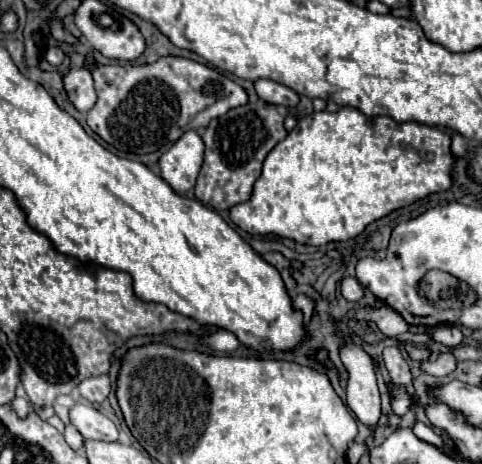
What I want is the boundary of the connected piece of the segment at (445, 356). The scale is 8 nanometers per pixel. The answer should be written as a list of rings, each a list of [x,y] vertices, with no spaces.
[[[443,352],[435,362],[423,362],[423,370],[433,374],[433,376],[447,376],[455,370],[457,366],[457,358],[451,352]]]

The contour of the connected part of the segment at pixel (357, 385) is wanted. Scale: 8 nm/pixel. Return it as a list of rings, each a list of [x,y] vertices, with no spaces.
[[[345,344],[341,346],[341,360],[349,372],[347,404],[359,422],[375,430],[381,416],[381,402],[371,356],[361,346]]]

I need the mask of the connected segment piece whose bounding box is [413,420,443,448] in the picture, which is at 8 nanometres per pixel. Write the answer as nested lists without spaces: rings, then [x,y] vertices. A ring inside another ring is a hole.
[[[419,420],[413,424],[413,434],[415,434],[417,438],[421,438],[421,440],[429,442],[429,444],[437,444],[437,446],[441,446],[441,448],[443,448],[443,442],[441,442],[439,434],[435,434],[429,426],[425,426],[425,424],[423,424],[423,422],[419,422]]]

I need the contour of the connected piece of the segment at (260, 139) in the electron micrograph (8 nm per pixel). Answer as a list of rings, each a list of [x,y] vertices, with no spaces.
[[[263,100],[249,102],[241,108],[229,110],[225,116],[219,116],[215,120],[215,140],[211,120],[207,130],[203,132],[205,162],[195,184],[197,200],[215,210],[229,210],[237,204],[247,202],[253,194],[253,184],[261,176],[265,156],[287,136],[287,130],[283,126],[285,116],[287,116],[285,106],[267,104]]]

